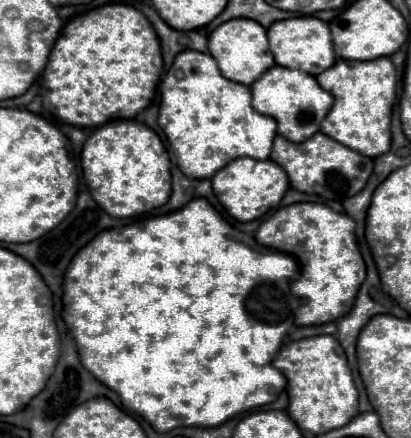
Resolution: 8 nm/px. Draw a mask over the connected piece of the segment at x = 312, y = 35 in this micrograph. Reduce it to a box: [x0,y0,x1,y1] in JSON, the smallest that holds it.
[268,16,336,76]

